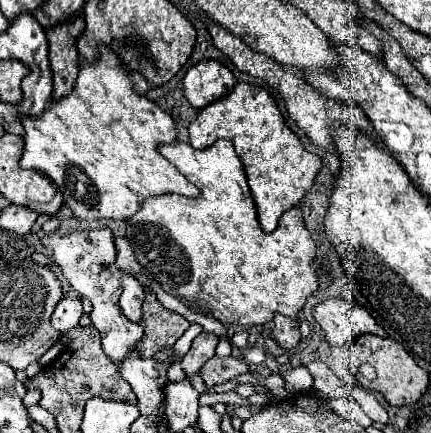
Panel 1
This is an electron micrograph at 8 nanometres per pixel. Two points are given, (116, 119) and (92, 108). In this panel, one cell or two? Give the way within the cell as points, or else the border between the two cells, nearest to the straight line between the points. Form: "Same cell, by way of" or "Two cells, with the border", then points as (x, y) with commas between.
Same cell, by way of (108, 109)

